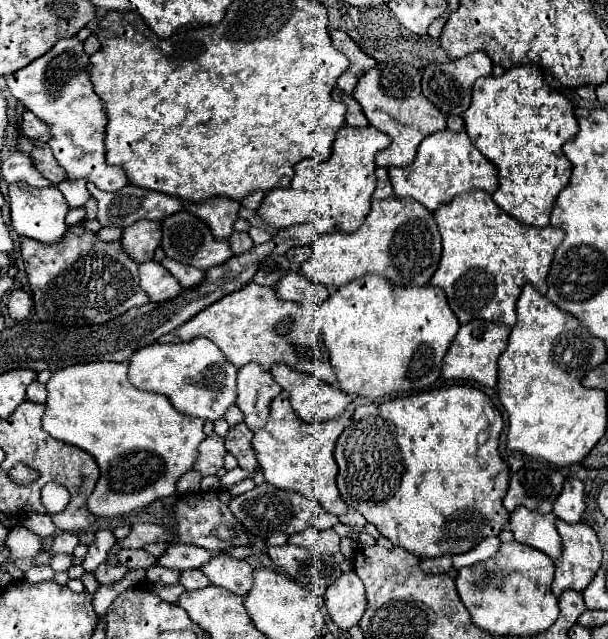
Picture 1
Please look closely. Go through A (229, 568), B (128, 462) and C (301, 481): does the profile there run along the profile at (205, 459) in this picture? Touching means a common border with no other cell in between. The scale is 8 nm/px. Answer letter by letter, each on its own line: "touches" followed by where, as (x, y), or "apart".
A: apart
B: touches (198, 451)
C: apart

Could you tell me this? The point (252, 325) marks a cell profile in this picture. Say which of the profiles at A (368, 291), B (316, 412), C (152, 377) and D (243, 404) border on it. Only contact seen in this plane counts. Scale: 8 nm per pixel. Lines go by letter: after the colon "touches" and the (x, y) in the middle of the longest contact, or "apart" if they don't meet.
A: touches (319, 341)
B: touches (301, 372)
C: touches (208, 339)
D: touches (257, 364)

